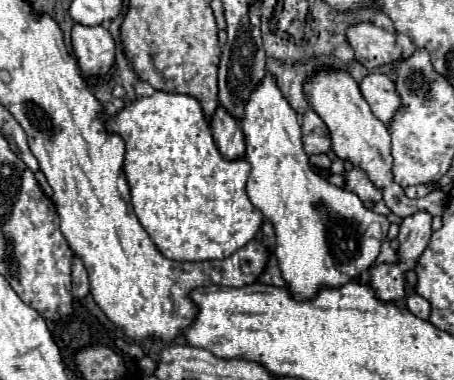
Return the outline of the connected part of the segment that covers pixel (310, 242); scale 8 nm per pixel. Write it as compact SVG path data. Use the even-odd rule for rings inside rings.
M270 75L264 77L256 93L252 93L246 105L246 117L244 117L242 129L246 137L246 161L252 167L248 183L246 183L248 197L252 205L260 209L264 217L274 225L274 233L276 233L274 257L278 261L280 273L288 285L290 295L294 299L308 301L316 297L320 289L328 289L328 287L336 289L360 277L360 273L366 271L376 261L378 251L380 251L378 239L364 237L368 225L374 221L380 221L380 215L364 207L364 203L360 201L356 193L328 183L310 167L308 155L302 149L302 133L300 133L296 111L288 105L284 95L276 87L274 77Z

